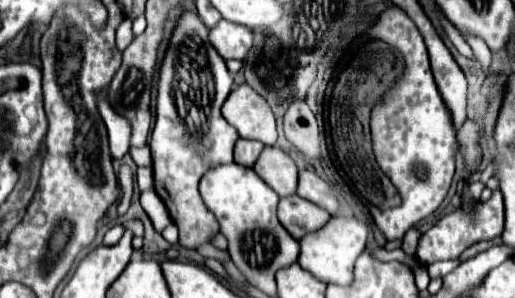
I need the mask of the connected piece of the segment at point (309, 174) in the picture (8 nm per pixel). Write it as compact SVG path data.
M300 170L298 174L298 196L304 200L314 202L316 206L328 210L330 214L338 212L338 198L334 196L328 182L324 182L316 172L312 170Z

